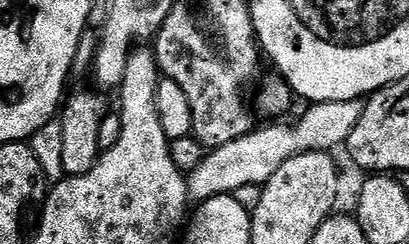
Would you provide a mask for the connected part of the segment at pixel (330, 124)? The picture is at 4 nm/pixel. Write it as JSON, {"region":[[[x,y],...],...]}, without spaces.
{"region":[[[347,100],[346,102],[326,102],[312,104],[304,112],[304,117],[297,124],[288,122],[272,122],[269,128],[257,127],[250,134],[238,138],[234,142],[226,142],[226,146],[211,149],[199,166],[187,173],[188,195],[193,201],[203,202],[215,196],[234,194],[239,187],[251,184],[264,185],[274,178],[278,166],[290,158],[303,152],[331,153],[332,148],[347,145],[350,130],[358,126],[358,118],[362,118],[365,101]]]}

